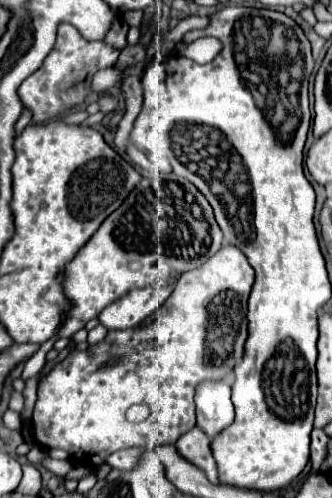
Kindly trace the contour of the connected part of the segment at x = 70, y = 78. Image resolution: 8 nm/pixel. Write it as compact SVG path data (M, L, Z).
M60 24L58 38L56 38L52 52L46 56L44 64L22 82L20 92L18 92L22 104L34 112L32 122L38 124L44 120L52 120L52 118L64 114L66 110L70 110L72 106L82 104L86 100L86 96L90 94L92 76L98 70L116 64L118 54L120 54L118 50L110 48L104 42L88 42L86 38L80 36L80 32L74 26Z

